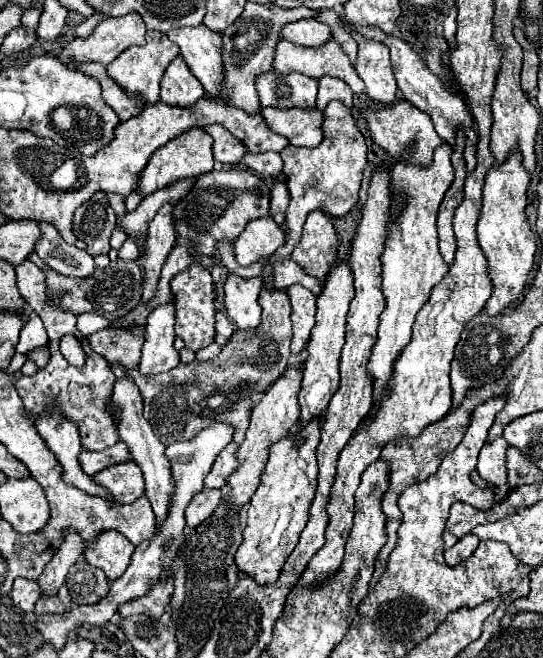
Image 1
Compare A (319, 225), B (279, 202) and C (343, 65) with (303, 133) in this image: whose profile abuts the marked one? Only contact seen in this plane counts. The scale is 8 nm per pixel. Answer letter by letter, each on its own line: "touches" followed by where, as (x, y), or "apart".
A: apart
B: apart
C: apart

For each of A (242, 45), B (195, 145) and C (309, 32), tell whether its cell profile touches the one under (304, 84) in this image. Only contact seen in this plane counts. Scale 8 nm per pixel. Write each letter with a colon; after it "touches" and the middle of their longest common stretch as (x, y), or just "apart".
A: touches (256, 88)
B: apart
C: apart

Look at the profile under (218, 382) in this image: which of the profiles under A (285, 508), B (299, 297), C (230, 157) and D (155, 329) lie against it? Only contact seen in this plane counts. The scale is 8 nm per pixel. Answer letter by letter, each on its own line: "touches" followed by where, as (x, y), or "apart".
A: apart
B: touches (290, 320)
C: apart
D: touches (157, 373)

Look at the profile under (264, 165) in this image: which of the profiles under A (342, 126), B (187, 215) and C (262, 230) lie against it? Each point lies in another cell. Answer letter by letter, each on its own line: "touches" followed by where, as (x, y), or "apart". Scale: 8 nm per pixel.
A: touches (283, 164)
B: touches (251, 170)
C: apart

